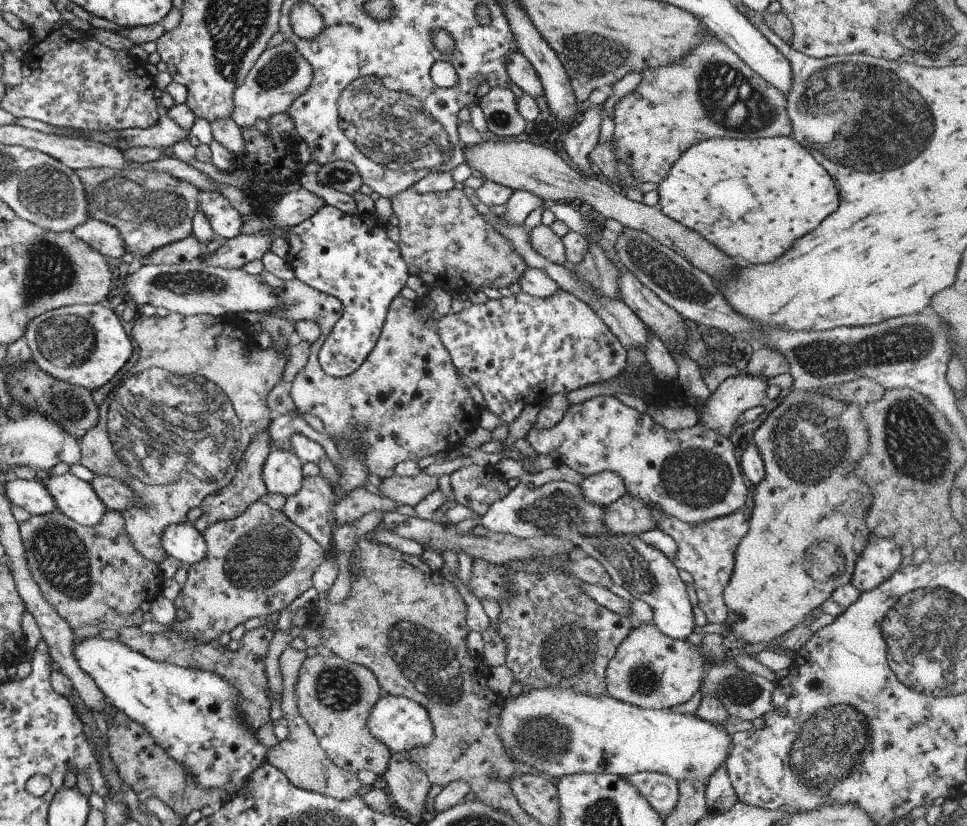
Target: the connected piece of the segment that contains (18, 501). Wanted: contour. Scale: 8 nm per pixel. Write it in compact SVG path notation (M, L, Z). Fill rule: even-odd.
M11 476L3 482L3 488L5 498L30 515L44 515L57 510L53 498L41 484L40 476L30 480Z

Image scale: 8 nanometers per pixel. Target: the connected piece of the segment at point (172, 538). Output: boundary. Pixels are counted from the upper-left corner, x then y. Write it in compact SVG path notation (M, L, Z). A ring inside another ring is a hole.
M189 522L165 526L161 532L161 546L166 556L181 562L185 568L203 561L206 552L201 533Z

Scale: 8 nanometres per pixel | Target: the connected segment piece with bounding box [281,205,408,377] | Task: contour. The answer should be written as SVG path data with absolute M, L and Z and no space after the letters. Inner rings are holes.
M333 206L319 208L313 216L295 226L281 228L282 238L288 244L285 260L293 270L294 278L311 288L334 296L341 302L343 312L331 332L318 350L318 363L329 376L344 377L351 374L365 360L377 342L386 310L399 290L405 286L408 272L398 246L385 234L385 227L379 224L372 213L343 214Z

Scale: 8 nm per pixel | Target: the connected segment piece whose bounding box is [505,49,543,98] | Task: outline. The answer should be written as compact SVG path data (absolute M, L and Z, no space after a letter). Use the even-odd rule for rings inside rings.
M517 49L507 54L505 72L510 82L513 82L523 93L528 94L531 98L543 94L540 80L537 78L533 67Z

